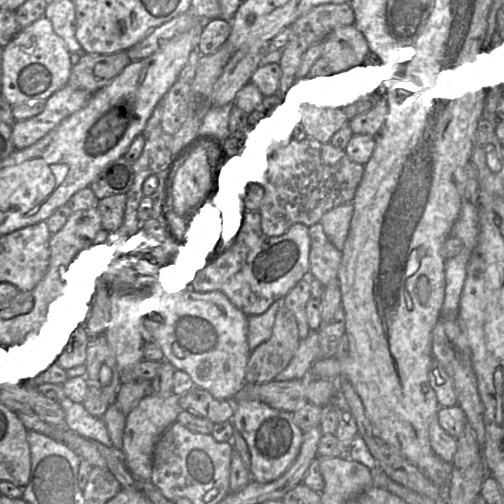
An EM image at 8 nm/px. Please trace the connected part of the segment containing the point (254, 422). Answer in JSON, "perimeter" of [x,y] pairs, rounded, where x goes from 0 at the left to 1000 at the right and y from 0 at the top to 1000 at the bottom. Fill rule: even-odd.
{"perimeter":[[[512,794],[464,796],[464,817],[456,835],[492,885],[492,933],[500,954],[530,958],[550,950],[589,909],[601,855],[585,841],[579,819],[540,810]]]}

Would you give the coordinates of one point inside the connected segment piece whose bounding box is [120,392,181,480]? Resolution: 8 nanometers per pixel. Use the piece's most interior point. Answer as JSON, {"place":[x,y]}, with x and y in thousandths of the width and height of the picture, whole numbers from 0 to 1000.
{"place":[278,843]}

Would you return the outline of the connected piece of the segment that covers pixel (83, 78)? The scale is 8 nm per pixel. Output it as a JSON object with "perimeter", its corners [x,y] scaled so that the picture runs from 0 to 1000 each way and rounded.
{"perimeter":[[[252,101],[216,109],[165,105],[159,123],[145,131],[135,169],[187,187],[216,169],[258,125]]]}

